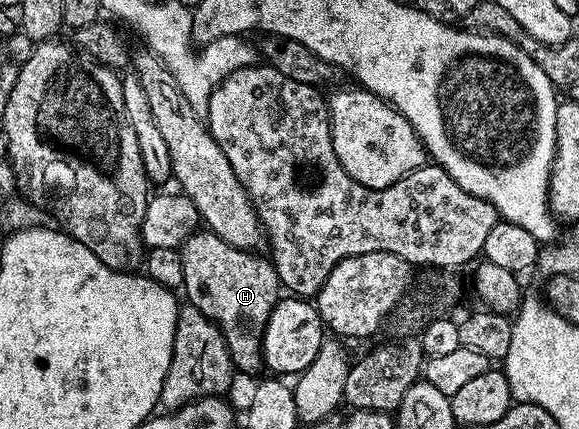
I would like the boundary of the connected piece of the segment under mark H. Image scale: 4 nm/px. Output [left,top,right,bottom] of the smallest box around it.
[179,230,281,373]

